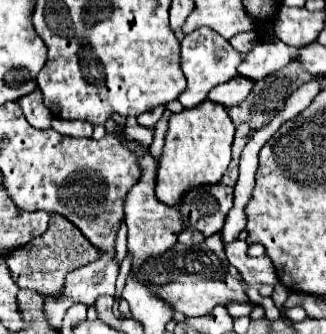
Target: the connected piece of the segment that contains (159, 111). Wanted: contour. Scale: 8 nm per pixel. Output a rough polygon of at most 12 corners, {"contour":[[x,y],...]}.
{"contour":[[165,108],[153,110],[139,114],[135,120],[145,128],[155,128],[163,116]]}

